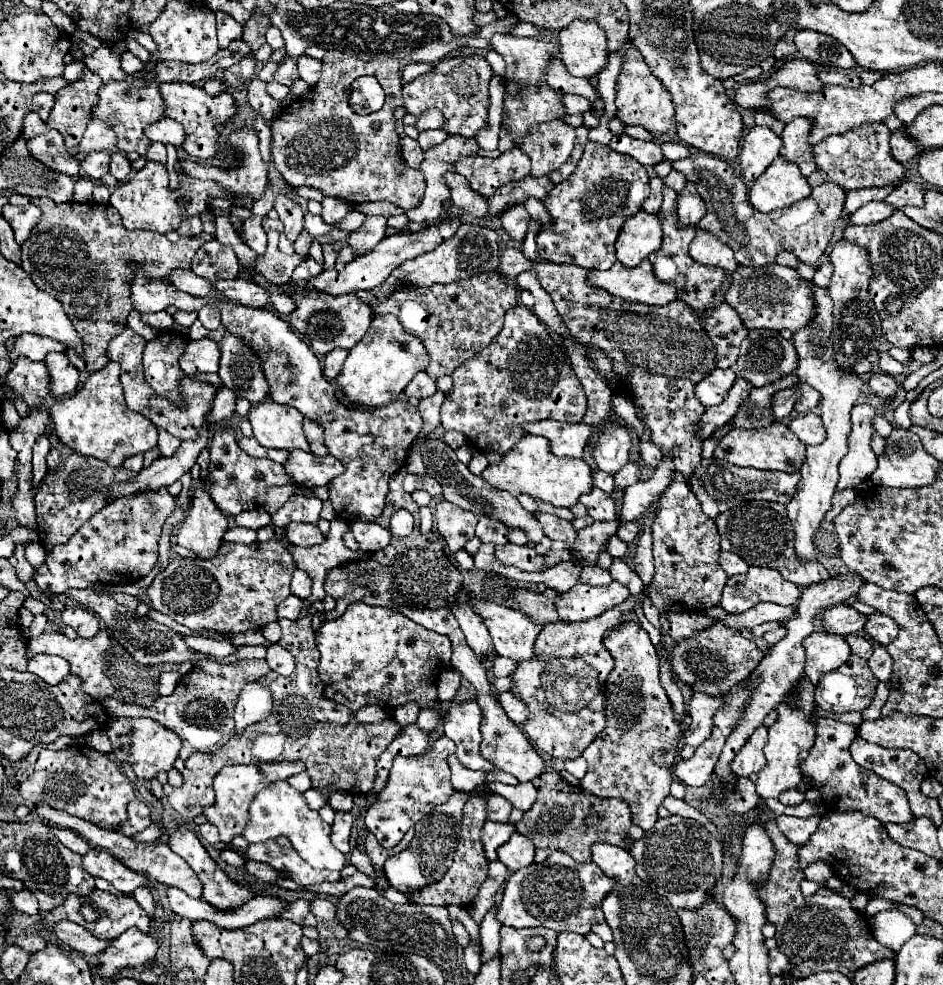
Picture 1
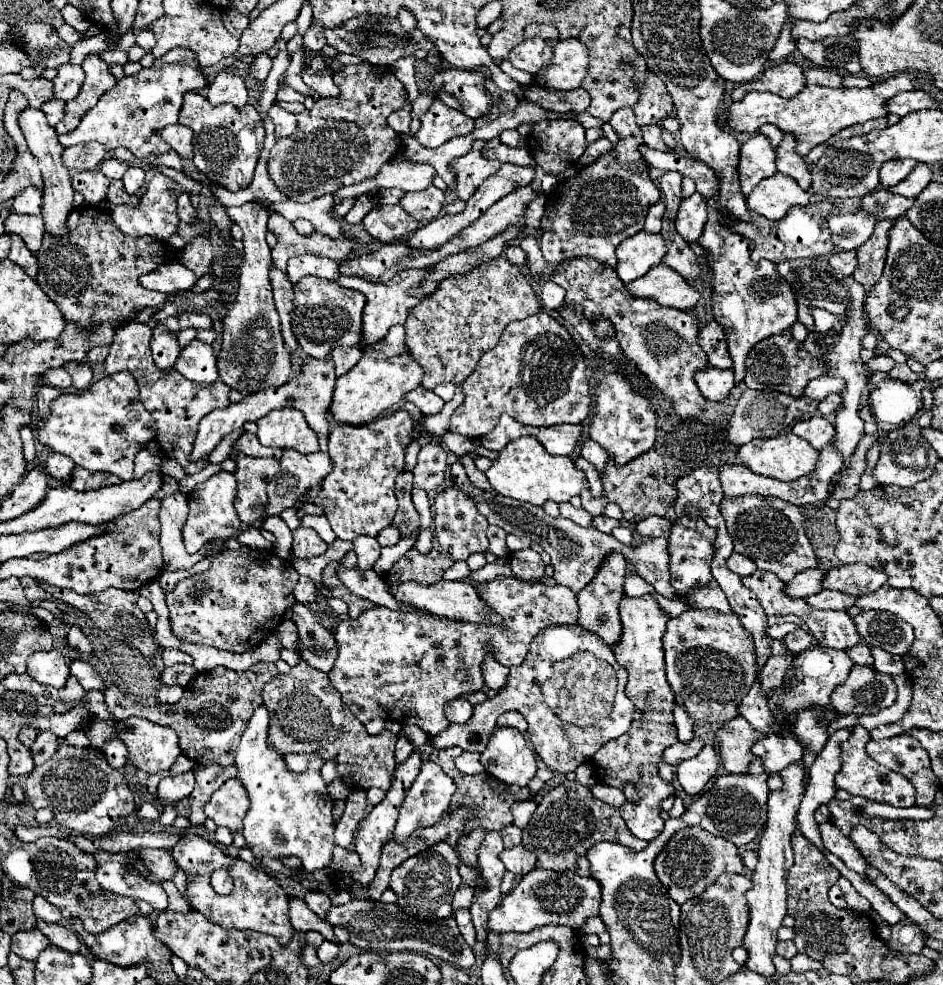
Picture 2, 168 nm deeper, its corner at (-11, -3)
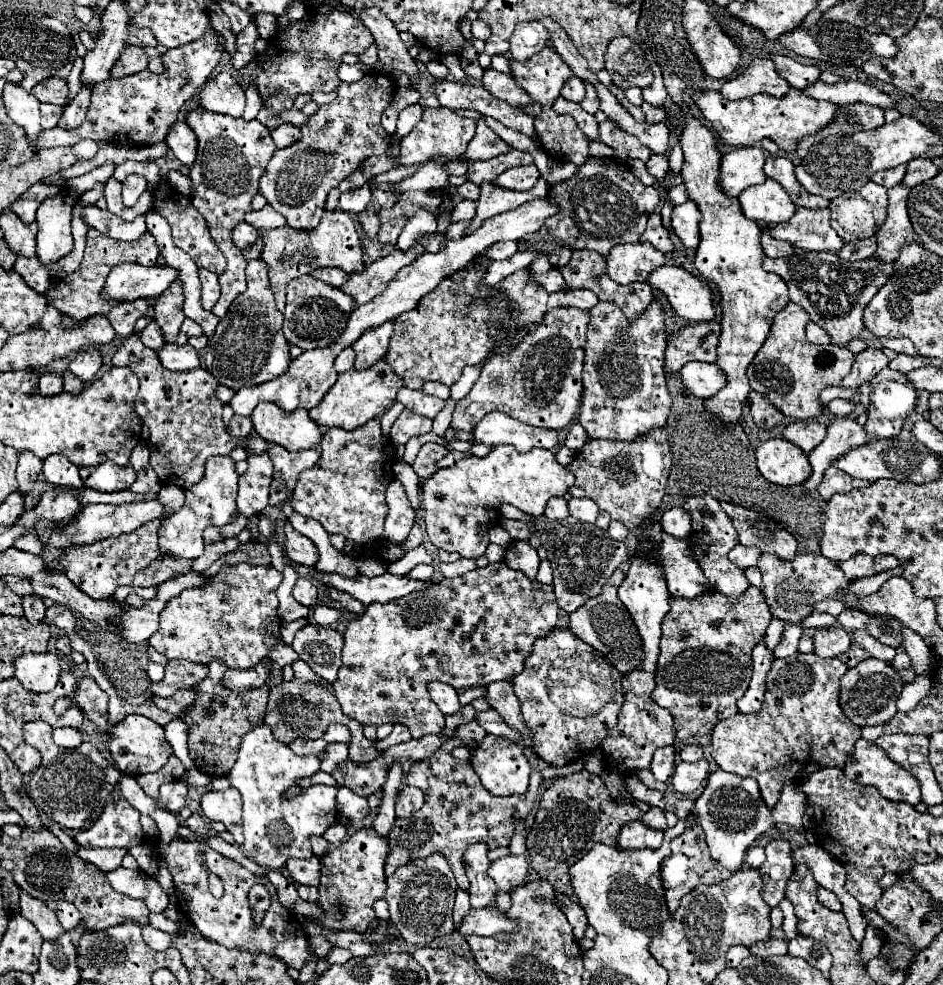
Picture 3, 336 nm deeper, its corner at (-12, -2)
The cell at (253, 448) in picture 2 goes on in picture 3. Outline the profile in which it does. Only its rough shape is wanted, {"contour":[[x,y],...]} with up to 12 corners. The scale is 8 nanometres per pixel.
{"contour":[[139,333],[113,365],[141,387],[161,483],[189,489],[207,457],[229,455],[219,383],[205,369],[163,369]]}

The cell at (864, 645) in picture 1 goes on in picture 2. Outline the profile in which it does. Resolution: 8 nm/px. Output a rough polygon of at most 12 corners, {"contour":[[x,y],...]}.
{"contour":[[866,644],[848,648],[854,664],[872,666],[872,650]]}

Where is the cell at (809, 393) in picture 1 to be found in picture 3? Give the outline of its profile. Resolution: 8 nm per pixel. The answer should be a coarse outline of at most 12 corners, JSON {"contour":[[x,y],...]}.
{"contour":[[835,399],[827,409],[837,417],[849,417],[855,403]]}

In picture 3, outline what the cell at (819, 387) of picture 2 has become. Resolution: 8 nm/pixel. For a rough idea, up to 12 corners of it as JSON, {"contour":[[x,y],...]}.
{"contour":[[881,349],[855,355],[841,387],[859,387],[889,365]]}

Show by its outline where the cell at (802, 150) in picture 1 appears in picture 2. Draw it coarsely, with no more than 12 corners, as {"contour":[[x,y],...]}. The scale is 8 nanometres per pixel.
{"contour":[[796,136],[776,148],[776,168],[810,190],[810,170],[796,154]]}

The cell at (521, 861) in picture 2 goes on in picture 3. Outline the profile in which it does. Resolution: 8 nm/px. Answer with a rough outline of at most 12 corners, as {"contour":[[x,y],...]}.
{"contour":[[507,855],[491,863],[489,877],[499,891],[523,885],[525,855]]}

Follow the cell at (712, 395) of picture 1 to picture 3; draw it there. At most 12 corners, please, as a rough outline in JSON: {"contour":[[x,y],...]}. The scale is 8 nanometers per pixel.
{"contour":[[691,361],[681,381],[699,399],[713,397],[727,381],[715,363]]}

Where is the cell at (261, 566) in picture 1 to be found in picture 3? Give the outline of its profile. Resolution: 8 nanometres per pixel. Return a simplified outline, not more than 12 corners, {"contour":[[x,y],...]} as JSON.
{"contour":[[273,565],[223,567],[161,611],[167,659],[251,669],[281,645]]}

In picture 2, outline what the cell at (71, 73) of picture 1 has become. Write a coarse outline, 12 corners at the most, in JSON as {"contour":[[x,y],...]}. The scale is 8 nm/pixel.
{"contour":[[64,64],[54,96],[68,102],[84,84],[82,66]]}

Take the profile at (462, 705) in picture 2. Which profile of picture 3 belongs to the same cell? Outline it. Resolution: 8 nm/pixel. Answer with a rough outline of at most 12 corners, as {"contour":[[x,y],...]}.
{"contour":[[431,681],[431,699],[443,715],[461,709],[457,691],[451,685]]}

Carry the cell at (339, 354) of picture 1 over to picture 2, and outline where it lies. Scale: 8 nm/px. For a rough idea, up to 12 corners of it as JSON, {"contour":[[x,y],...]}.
{"contour":[[336,346],[332,358],[336,376],[342,376],[358,364],[362,348]]}

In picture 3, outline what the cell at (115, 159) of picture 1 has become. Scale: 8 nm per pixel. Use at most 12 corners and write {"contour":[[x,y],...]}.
{"contour":[[139,175],[123,181],[121,199],[133,207],[147,189],[147,181]]}

